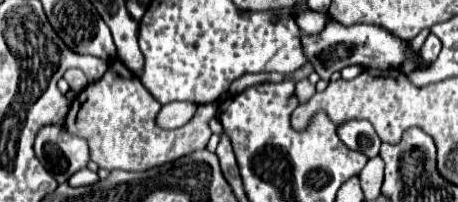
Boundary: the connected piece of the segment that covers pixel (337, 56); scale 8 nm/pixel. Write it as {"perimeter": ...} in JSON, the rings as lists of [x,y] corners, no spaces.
{"perimeter":[[[327,22],[323,32],[309,36],[301,34],[301,46],[307,62],[315,68],[315,72],[323,78],[329,80],[335,70],[341,70],[343,66],[359,64],[365,68],[379,68],[379,70],[389,70],[389,68],[399,68],[409,58],[415,58],[417,52],[407,50],[407,42],[391,36],[385,28],[371,26],[371,24],[357,24],[357,26],[341,26],[337,22]]]}

